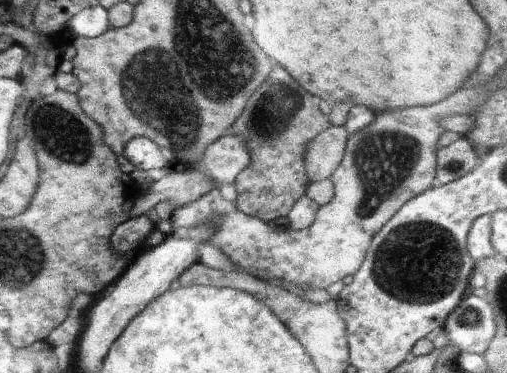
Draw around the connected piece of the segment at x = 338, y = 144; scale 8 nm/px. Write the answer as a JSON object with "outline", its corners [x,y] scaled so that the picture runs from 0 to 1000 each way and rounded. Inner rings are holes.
{"outline":[[[665,338],[625,359],[613,381],[606,381],[604,464],[611,488],[653,477],[653,466],[669,450],[684,370],[688,370],[684,346],[679,338],[677,343]]]}

